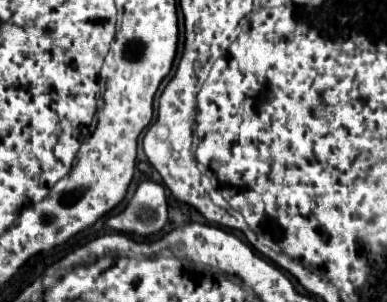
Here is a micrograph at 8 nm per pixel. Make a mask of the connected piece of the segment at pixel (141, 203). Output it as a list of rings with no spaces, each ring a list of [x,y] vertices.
[[[143,180],[133,198],[127,202],[125,210],[109,216],[107,226],[125,232],[125,234],[141,234],[151,236],[157,234],[167,222],[167,200],[165,188],[153,180]]]

